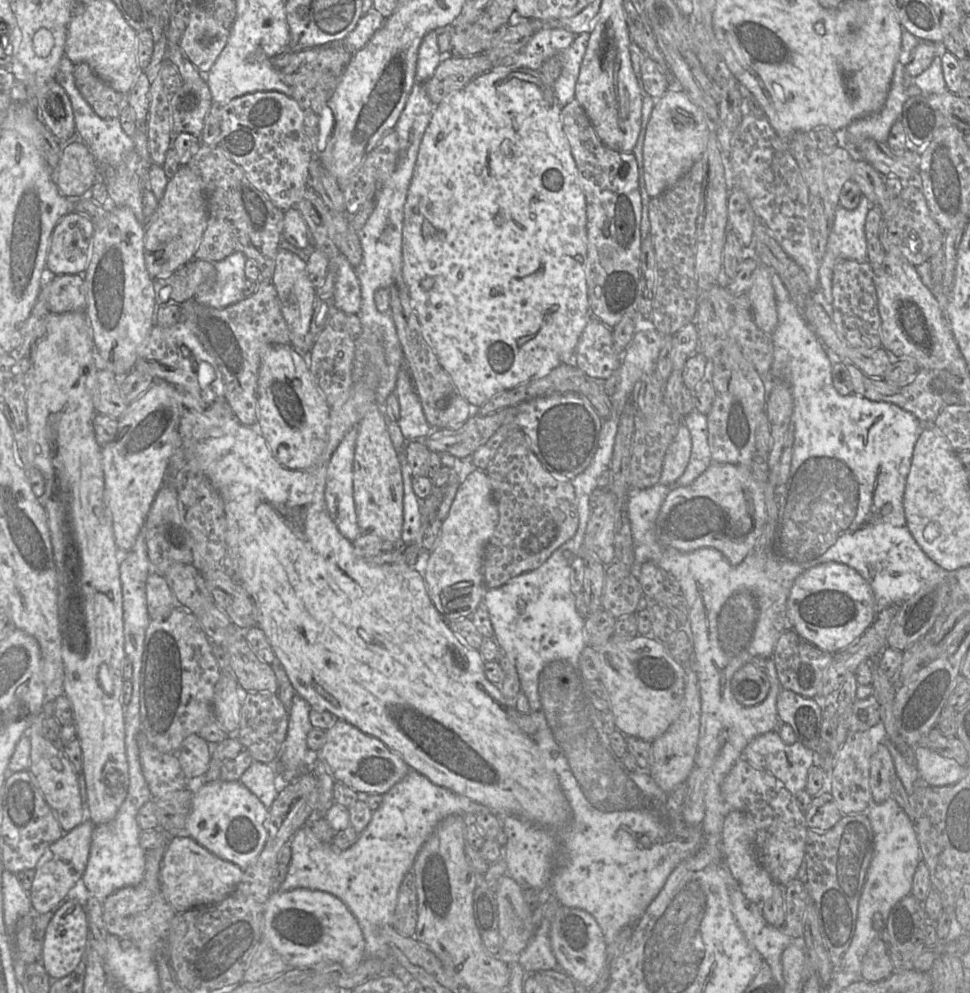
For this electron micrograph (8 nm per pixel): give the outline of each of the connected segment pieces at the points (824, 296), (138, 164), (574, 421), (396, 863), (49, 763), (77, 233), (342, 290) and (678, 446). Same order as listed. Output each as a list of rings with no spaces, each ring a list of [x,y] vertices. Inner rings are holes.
[[[864,195],[859,205],[848,210],[842,206],[836,209],[834,221],[828,234],[828,240],[823,258],[818,270],[818,289],[813,293],[813,299],[823,307],[825,312],[832,318],[832,277],[835,263],[840,259],[855,260],[858,262],[868,261],[867,239],[865,236],[866,217],[871,208],[871,202]]]
[[[64,55],[58,64],[55,80],[64,88],[70,99],[76,136],[93,155],[98,171],[98,181],[102,181],[106,186],[110,206],[130,208],[136,219],[146,228],[148,219],[145,218],[142,201],[145,188],[142,161],[135,150],[133,139],[124,132],[119,118],[103,119],[93,111],[76,88],[73,70],[74,65]]]
[[[563,393],[563,394],[546,396],[546,397],[538,397],[538,398],[535,398],[535,399],[532,399],[529,401],[525,401],[525,402],[520,403],[518,405],[512,405],[512,406],[518,406],[518,414],[513,418],[513,420],[507,421],[502,426],[500,426],[498,428],[498,430],[493,434],[493,436],[491,436],[485,444],[480,446],[472,454],[471,459],[472,459],[473,464],[477,467],[477,469],[480,469],[482,471],[487,470],[487,468],[488,468],[490,462],[492,461],[492,459],[494,458],[498,448],[503,443],[503,441],[506,439],[506,437],[508,436],[509,432],[512,429],[521,429],[525,432],[525,434],[529,438],[531,448],[532,448],[533,452],[535,453],[535,455],[537,456],[537,458],[540,460],[540,462],[545,467],[545,469],[558,479],[572,480],[578,474],[582,473],[589,466],[589,464],[591,463],[591,461],[595,455],[597,447],[598,447],[599,434],[600,434],[600,430],[602,427],[603,419],[598,415],[598,413],[596,412],[596,410],[594,409],[594,407],[592,406],[590,401],[586,397],[580,396],[579,394],[576,394],[576,393]]]
[[[410,769],[407,775],[383,794],[379,808],[372,812],[366,828],[355,843],[347,850],[341,851],[331,844],[321,842],[311,829],[312,820],[308,820],[290,840],[291,861],[286,878],[279,891],[286,892],[297,888],[319,890],[330,893],[346,904],[360,925],[365,940],[365,956],[387,959],[391,948],[382,935],[382,927],[393,925],[397,905],[398,891],[405,875],[412,871],[416,856],[438,824],[451,815],[464,815],[467,819],[481,811],[491,811],[484,805],[459,795],[447,788],[432,783],[424,775]]]
[[[41,714],[35,718],[27,731],[31,741],[30,764],[32,774],[46,802],[54,811],[63,831],[69,832],[83,821],[84,808],[80,795],[79,777],[73,765],[56,742],[47,740],[42,733]]]
[[[78,213],[63,216],[51,234],[46,269],[54,275],[83,274],[94,231],[94,224]]]
[[[342,253],[332,256],[331,262],[335,262],[337,266],[335,306],[346,314],[358,314],[361,309],[362,296],[354,267]]]
[[[683,423],[665,454],[660,484],[673,484],[683,475],[690,460],[691,449],[691,435]]]

